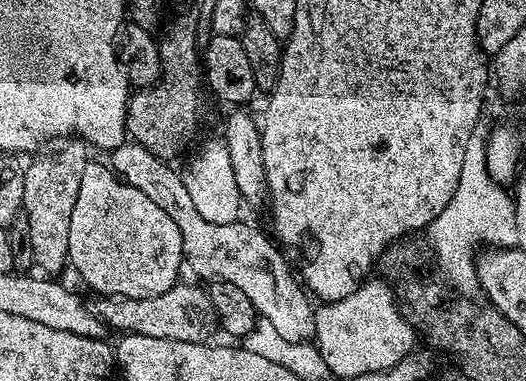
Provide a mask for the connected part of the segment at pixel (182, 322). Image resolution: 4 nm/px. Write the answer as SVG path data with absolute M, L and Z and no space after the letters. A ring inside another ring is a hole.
M179 281L172 289L156 297L144 297L143 299L102 297L97 300L96 310L103 323L109 325L113 330L115 327L118 333L164 337L168 341L205 343L211 338L209 335L213 331L219 330L218 318L216 309L212 309L209 290L197 282L194 283Z

